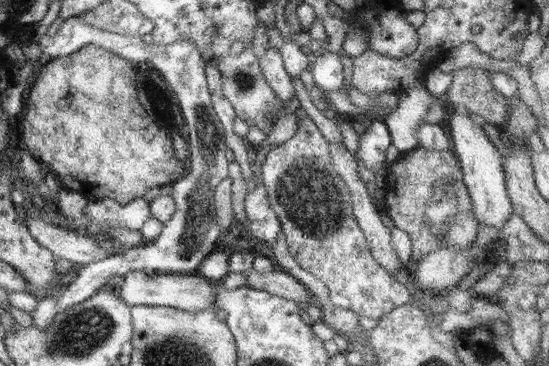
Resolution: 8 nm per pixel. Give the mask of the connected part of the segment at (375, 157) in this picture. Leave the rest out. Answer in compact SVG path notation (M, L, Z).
M373 120L358 140L357 162L374 173L388 169L386 151L392 145L391 135L384 120Z

